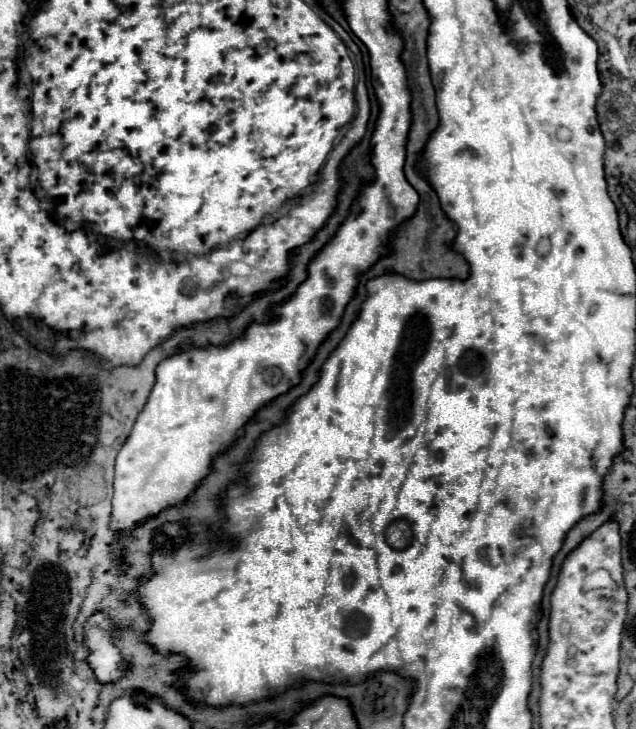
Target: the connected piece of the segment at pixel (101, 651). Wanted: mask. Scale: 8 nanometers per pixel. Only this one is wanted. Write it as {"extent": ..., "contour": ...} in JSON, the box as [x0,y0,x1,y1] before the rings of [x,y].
{"extent":[86,612,122,682],"contour":[[[106,612],[94,614],[86,626],[86,646],[90,648],[88,662],[94,668],[94,674],[100,682],[110,682],[118,678],[118,668],[122,664],[122,656],[118,648],[110,640],[112,622]]]}

